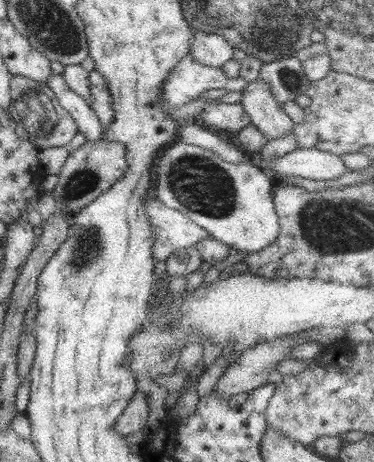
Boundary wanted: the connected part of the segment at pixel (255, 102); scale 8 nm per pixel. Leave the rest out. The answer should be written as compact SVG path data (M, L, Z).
M264 81L249 82L242 91L241 105L249 114L251 123L269 140L283 137L293 130L293 120Z

